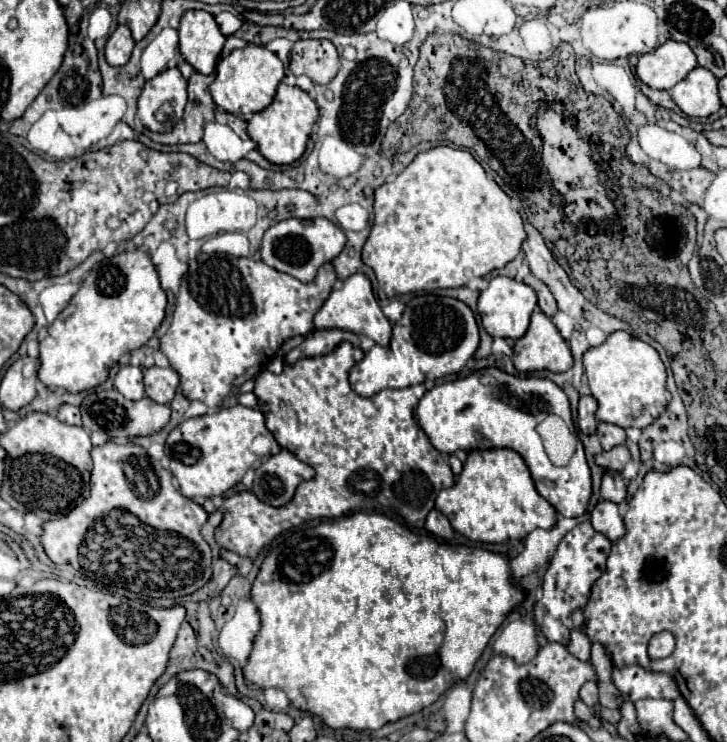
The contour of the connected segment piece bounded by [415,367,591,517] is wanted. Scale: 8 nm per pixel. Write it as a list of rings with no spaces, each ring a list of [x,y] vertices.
[[[485,367],[467,377],[435,385],[421,397],[419,405],[415,407],[415,415],[433,447],[441,453],[455,453],[457,449],[475,447],[509,447],[517,451],[527,463],[539,495],[547,499],[557,509],[557,513],[565,517],[579,517],[587,511],[591,497],[591,479],[585,453],[577,451],[577,455],[573,455],[565,467],[557,467],[549,461],[535,429],[537,423],[545,419],[547,409],[563,417],[565,423],[573,427],[569,399],[551,379],[519,377],[499,367]]]

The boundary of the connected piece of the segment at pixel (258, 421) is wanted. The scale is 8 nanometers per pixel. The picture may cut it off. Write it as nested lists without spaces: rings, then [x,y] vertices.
[[[239,403],[233,407],[223,407],[213,415],[185,419],[181,425],[177,425],[165,441],[165,455],[169,457],[169,469],[177,477],[181,493],[189,499],[213,497],[223,495],[227,489],[239,483],[245,471],[257,459],[257,455],[249,451],[249,445],[257,435],[265,435],[271,439],[273,455],[281,451],[279,443],[265,427],[263,413]]]

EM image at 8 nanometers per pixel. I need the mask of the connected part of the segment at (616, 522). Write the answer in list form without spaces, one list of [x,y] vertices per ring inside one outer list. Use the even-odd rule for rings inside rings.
[[[601,499],[589,513],[591,525],[601,531],[603,535],[607,535],[611,541],[619,539],[625,535],[625,527],[623,527],[623,519],[619,515],[619,509],[615,503]]]

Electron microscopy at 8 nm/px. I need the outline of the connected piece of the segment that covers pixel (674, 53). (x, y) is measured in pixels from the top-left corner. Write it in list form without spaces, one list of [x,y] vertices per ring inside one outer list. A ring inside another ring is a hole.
[[[667,41],[653,53],[641,55],[635,73],[651,89],[671,89],[695,67],[697,57],[687,43]]]

